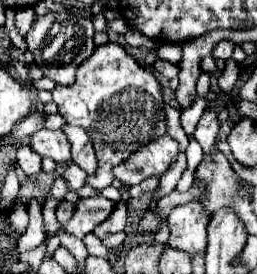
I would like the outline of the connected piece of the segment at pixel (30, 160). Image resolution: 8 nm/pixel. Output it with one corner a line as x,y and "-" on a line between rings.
28,145
20,147
18,153
16,153
16,157
18,157
18,165
28,173
28,177
38,177
40,175
40,171
42,171
40,169
42,157
36,151
32,151

